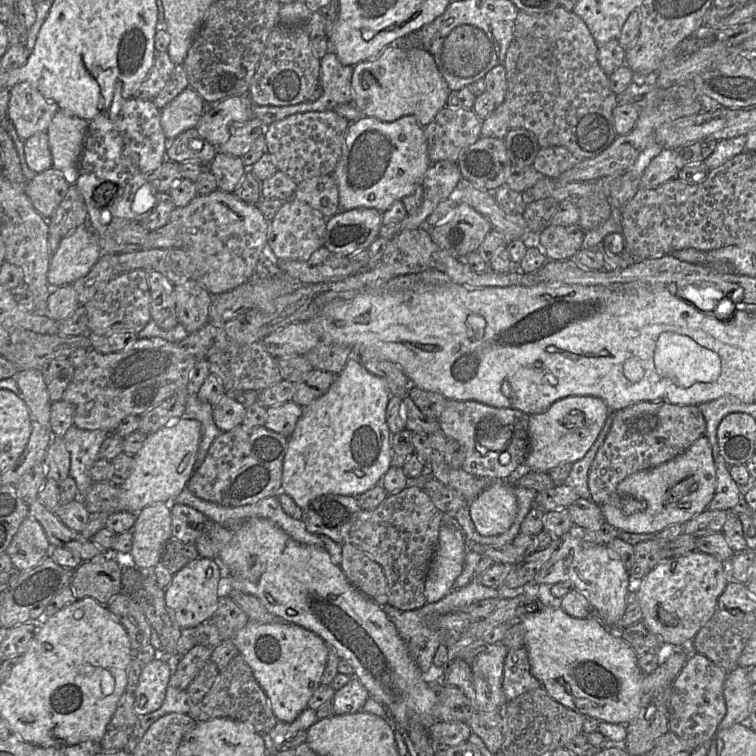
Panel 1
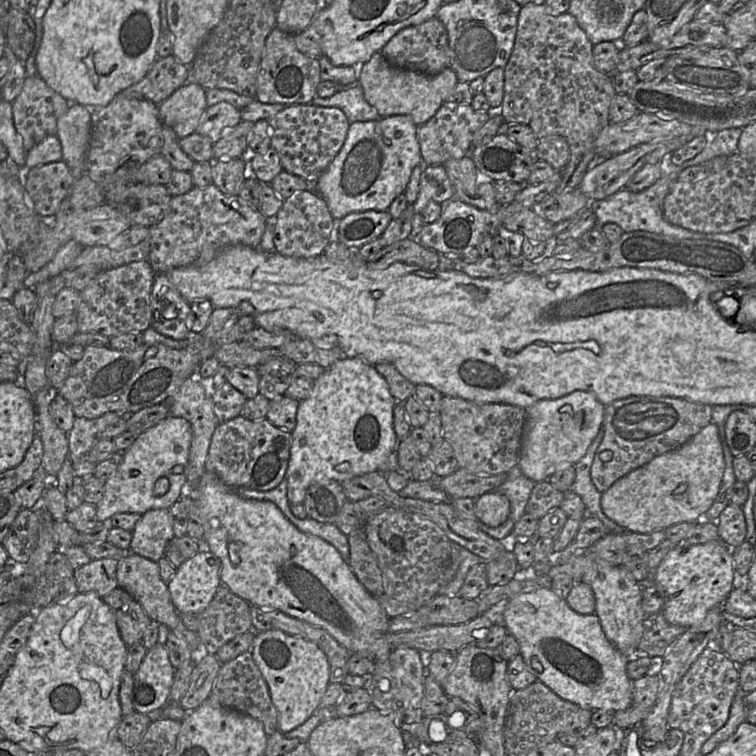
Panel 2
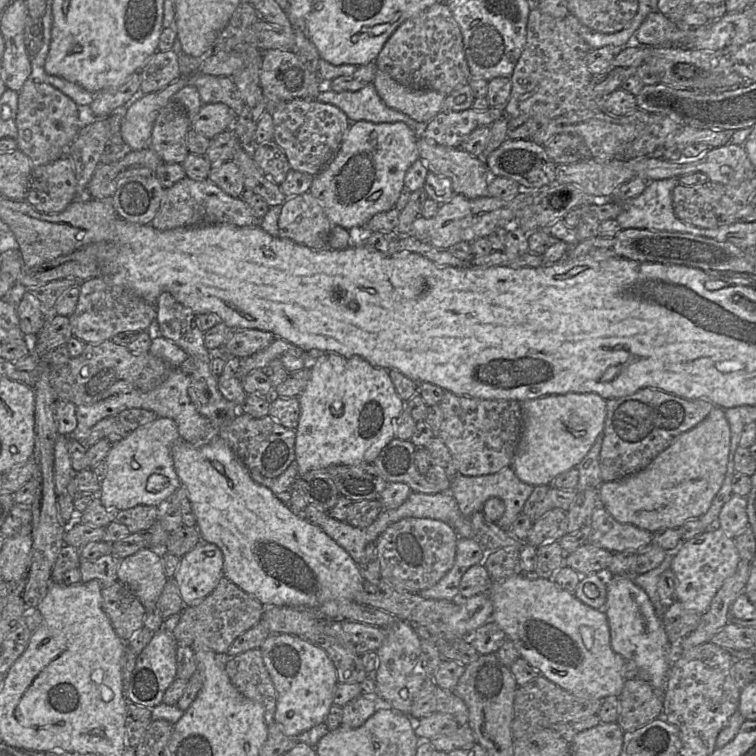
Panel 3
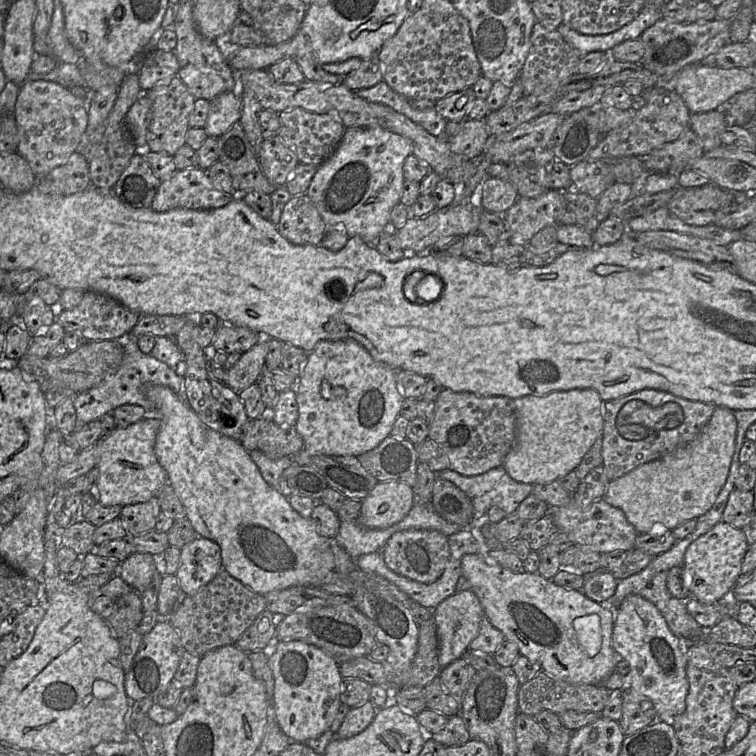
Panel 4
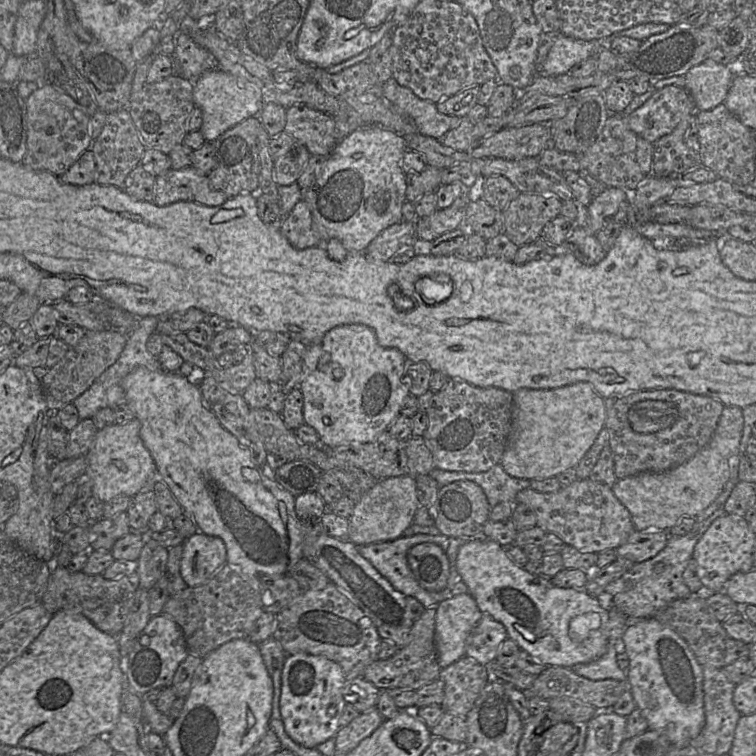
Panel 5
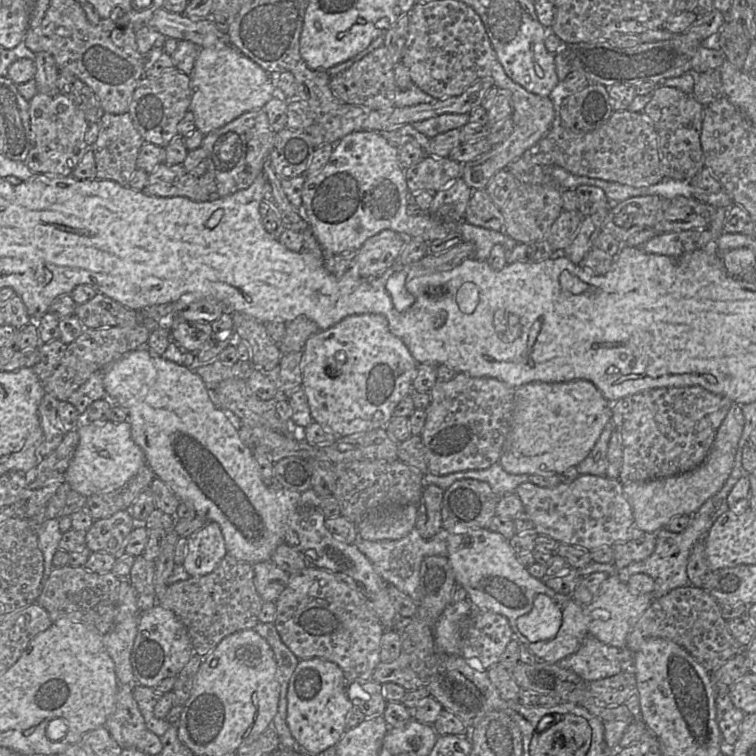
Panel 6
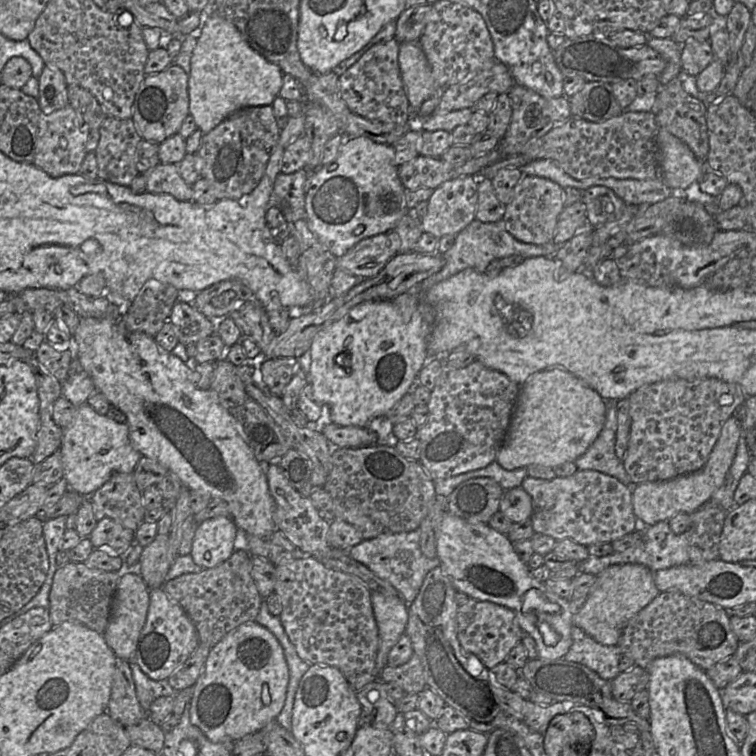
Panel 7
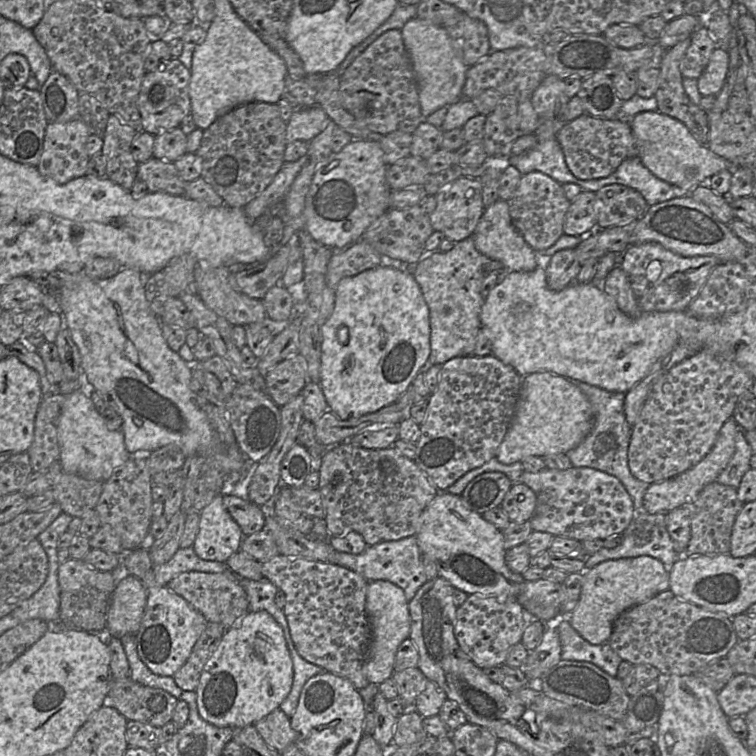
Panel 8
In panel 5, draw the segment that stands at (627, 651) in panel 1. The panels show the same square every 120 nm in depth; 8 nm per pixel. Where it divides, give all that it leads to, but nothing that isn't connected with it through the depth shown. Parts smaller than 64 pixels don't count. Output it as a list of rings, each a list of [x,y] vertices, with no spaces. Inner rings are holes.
[[[467,539],[458,550],[456,569],[459,579],[467,585],[468,592],[475,599],[480,611],[502,623],[508,638],[546,666],[571,668],[576,664],[597,660],[607,651],[610,607],[606,603],[600,603],[583,590],[559,588],[546,576],[532,575],[518,567],[508,556],[506,547],[497,542],[490,539]]]

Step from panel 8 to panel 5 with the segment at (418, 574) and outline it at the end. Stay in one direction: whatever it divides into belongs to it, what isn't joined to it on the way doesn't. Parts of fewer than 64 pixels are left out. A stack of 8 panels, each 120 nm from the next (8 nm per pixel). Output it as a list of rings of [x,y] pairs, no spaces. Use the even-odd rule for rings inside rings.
[[[416,534],[409,537],[398,537],[391,541],[386,541],[383,543],[373,543],[368,545],[356,545],[358,552],[361,556],[363,556],[366,560],[368,560],[377,571],[386,578],[390,584],[393,586],[395,590],[402,593],[403,595],[411,596],[418,600],[425,609],[429,607],[437,607],[440,602],[452,597],[452,589],[456,584],[457,580],[459,580],[459,574],[456,569],[456,559],[458,555],[458,550],[461,545],[467,541],[467,539],[472,538],[449,538],[443,534],[439,535],[429,535],[429,534]],[[424,542],[432,542],[441,546],[444,552],[447,555],[449,561],[449,577],[447,580],[446,587],[439,592],[431,592],[424,589],[419,585],[417,580],[415,579],[407,561],[407,552],[408,550],[415,546],[416,544],[424,543]]]

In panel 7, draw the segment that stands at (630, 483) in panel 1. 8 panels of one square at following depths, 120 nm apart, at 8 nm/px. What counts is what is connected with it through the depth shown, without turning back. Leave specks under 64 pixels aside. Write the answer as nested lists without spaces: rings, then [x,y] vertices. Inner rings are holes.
[[[733,415],[723,425],[720,436],[701,469],[667,481],[650,481],[632,485],[633,511],[639,524],[652,526],[660,521],[668,521],[679,513],[692,514],[703,506],[723,484],[736,456],[740,435],[741,421]]]

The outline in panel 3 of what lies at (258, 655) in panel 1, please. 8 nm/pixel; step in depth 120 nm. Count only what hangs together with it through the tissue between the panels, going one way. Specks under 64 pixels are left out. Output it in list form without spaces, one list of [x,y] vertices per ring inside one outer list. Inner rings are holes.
[[[271,634],[260,647],[264,664],[276,691],[275,723],[295,739],[325,722],[333,704],[337,672],[328,654],[308,641],[288,634]]]

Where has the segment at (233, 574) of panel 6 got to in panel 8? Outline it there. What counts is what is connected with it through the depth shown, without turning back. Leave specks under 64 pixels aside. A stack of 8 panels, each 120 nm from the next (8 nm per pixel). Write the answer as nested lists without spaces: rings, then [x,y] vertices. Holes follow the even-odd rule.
[[[231,570],[224,573],[183,572],[174,577],[167,587],[183,597],[207,622],[220,623],[228,629],[249,611],[247,594],[232,573]]]

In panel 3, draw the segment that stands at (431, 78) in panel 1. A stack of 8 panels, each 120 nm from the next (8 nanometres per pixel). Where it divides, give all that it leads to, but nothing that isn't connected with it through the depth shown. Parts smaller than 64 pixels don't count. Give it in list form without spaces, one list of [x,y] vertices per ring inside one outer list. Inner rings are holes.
[[[379,69],[376,70],[372,83],[388,107],[403,112],[420,123],[433,119],[441,111],[447,96],[435,90],[409,88]]]

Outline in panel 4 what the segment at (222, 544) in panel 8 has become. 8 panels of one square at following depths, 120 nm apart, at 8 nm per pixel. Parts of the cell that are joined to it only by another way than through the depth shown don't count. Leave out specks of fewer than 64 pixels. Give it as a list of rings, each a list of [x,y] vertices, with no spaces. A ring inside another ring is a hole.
[[[197,536],[181,549],[176,572],[183,596],[190,596],[211,582],[222,569],[221,548],[213,540]]]

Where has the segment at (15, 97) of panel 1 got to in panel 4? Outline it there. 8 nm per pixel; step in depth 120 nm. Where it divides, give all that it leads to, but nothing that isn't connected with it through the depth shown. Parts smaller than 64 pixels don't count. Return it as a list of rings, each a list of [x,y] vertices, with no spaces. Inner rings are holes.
[[[26,80],[18,86],[19,93],[14,108],[18,135],[17,152],[27,161],[37,178],[43,177],[55,167],[67,163],[70,156],[77,151],[88,126],[87,102],[52,81]]]

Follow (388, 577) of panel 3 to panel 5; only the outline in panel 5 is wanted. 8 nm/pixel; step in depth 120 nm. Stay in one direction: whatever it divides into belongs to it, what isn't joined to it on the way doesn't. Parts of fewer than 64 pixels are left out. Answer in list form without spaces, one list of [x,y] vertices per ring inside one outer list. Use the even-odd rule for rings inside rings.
[[[436,543],[416,544],[407,552],[408,565],[424,589],[439,592],[447,585],[449,561],[443,548]]]

